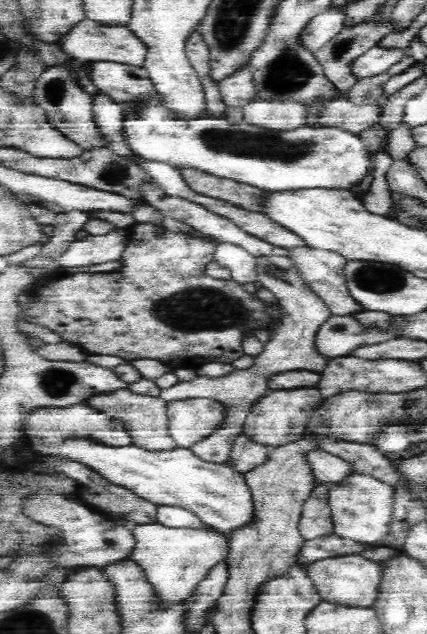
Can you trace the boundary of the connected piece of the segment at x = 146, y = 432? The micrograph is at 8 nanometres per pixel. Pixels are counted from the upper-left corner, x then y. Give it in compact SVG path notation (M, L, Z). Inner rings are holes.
M119 390L113 394L97 396L87 404L122 421L125 430L131 437L131 445L137 446L137 448L152 453L171 452L182 448L170 435L169 417L166 409L168 403L160 397L155 398L155 396L145 396L145 394L142 396L130 390Z

